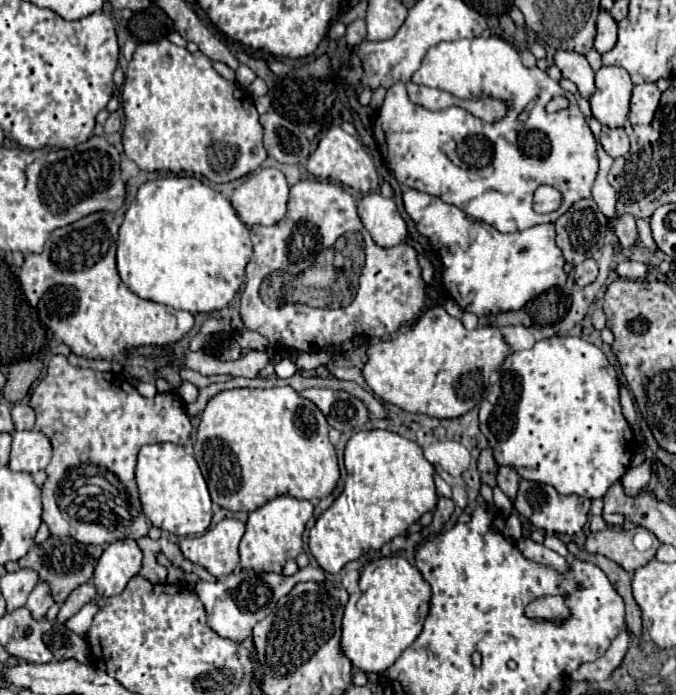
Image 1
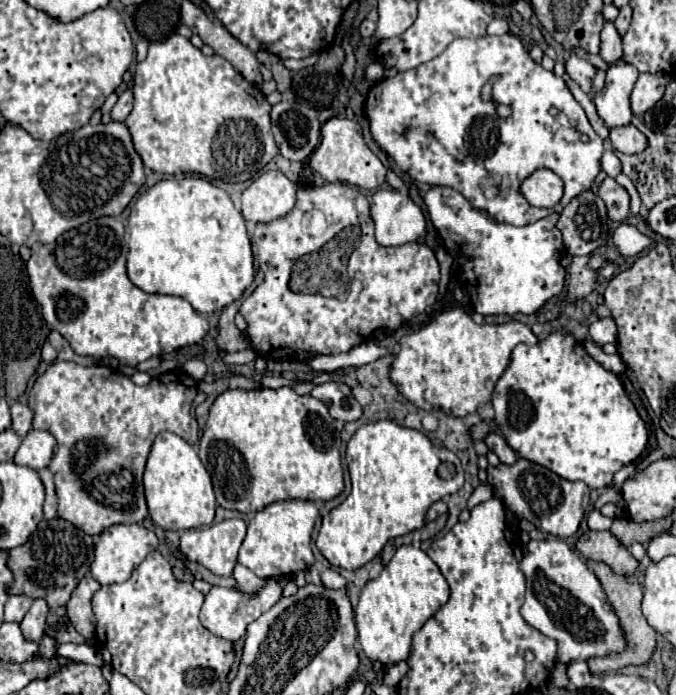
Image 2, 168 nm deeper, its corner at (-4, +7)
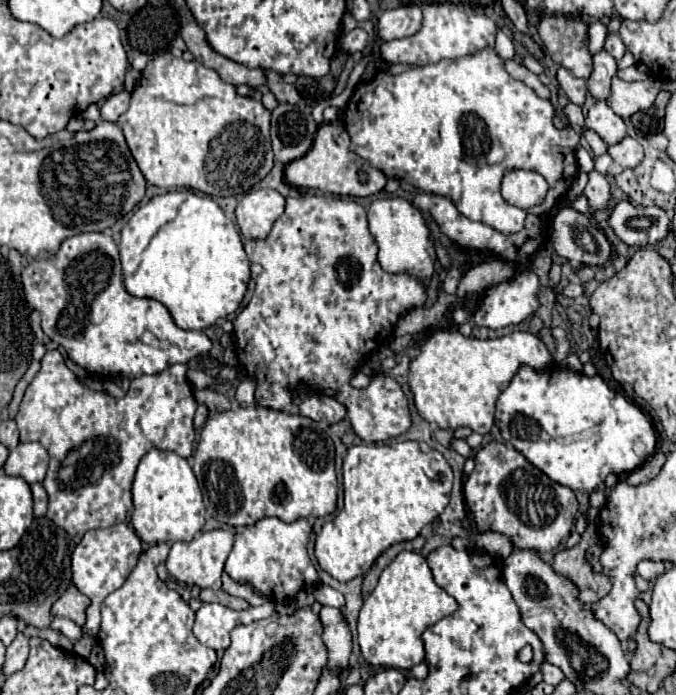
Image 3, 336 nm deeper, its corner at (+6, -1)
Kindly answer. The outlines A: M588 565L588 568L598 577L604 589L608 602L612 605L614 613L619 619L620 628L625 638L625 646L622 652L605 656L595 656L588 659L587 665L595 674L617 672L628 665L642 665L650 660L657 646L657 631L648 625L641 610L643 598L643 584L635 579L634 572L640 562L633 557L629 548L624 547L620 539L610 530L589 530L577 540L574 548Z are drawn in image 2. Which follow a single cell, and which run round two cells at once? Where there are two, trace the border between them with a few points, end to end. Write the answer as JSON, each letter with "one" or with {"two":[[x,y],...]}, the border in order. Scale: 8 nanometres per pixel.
{"A":{"two":[[586,560],[595,559],[603,561],[614,571],[629,575],[632,578]]}}

